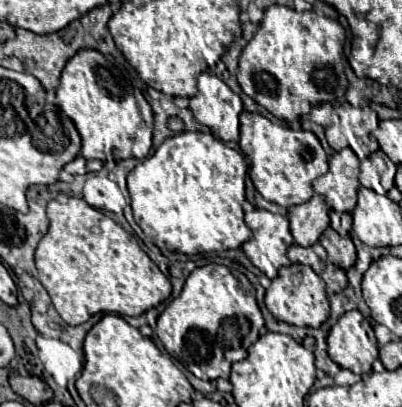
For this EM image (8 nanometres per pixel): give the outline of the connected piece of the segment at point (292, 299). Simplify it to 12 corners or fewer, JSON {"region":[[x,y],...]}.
{"region":[[292,264],[266,290],[282,322],[318,328],[330,316],[326,284]]}

